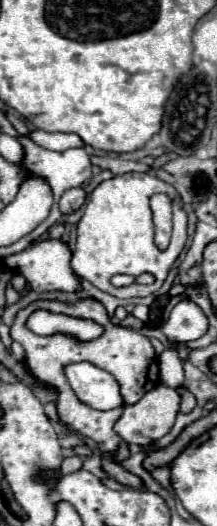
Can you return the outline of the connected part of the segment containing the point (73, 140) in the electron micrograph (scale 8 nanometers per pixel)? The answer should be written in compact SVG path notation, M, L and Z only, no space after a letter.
M33 130L31 138L49 150L67 150L67 148L83 148L85 142L77 134L49 134L43 130Z

